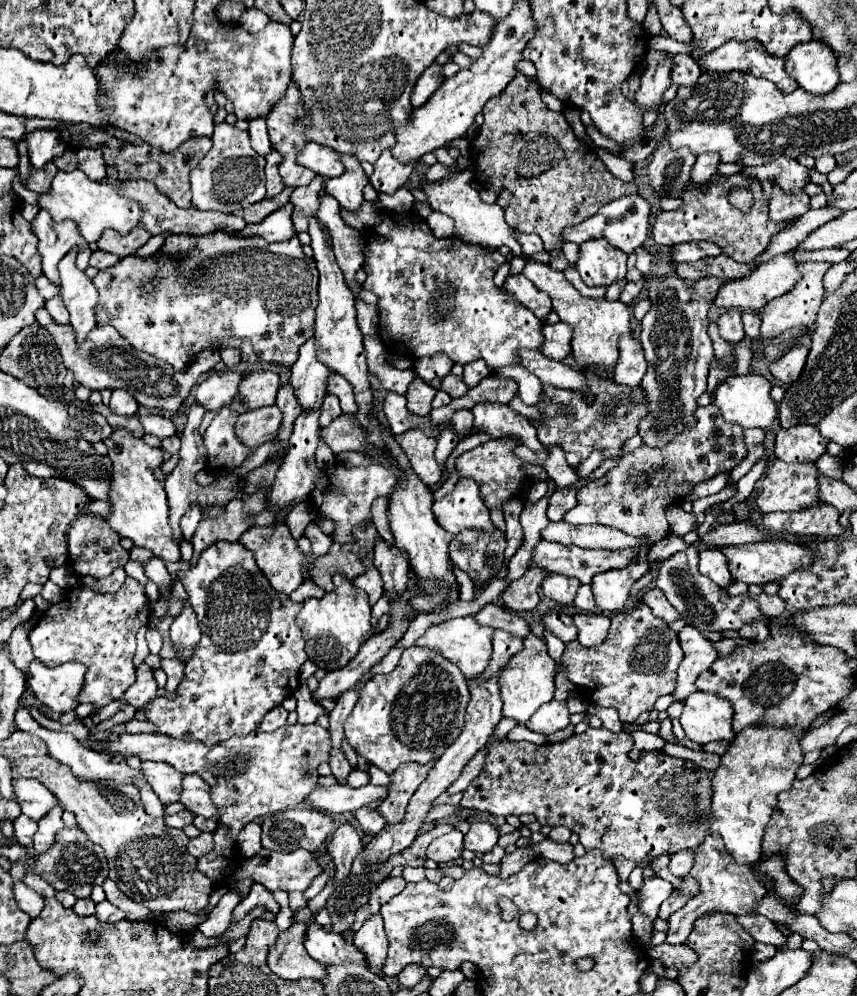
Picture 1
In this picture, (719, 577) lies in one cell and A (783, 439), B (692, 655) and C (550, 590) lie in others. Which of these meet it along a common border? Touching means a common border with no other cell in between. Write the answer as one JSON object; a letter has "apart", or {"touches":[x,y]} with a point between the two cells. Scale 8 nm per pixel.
{"A":"apart","B":"apart","C":"apart"}

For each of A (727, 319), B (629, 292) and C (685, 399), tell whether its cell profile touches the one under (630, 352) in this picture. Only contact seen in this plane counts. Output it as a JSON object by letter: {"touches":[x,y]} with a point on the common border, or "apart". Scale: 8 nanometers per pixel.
{"A":"apart","B":"apart","C":{"touches":[646,362]}}

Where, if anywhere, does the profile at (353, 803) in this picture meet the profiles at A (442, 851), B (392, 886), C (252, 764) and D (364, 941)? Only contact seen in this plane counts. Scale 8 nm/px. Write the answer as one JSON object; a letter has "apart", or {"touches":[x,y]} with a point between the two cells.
{"A":"apart","B":"apart","C":{"touches":[309,794]},"D":"apart"}

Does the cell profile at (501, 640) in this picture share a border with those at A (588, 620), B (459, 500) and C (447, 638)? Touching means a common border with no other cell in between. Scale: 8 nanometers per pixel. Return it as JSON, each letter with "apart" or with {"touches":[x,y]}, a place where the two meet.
{"A":"apart","B":"apart","C":{"touches":[491,654]}}

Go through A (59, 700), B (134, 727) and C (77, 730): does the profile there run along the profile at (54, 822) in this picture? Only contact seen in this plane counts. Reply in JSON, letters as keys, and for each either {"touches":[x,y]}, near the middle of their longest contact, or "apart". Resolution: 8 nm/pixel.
{"A":"apart","B":"apart","C":"apart"}

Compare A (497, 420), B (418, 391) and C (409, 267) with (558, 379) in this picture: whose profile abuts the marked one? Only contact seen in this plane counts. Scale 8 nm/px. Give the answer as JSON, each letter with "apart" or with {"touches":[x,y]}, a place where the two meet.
{"A":"apart","B":"apart","C":{"touches":[525,348]}}

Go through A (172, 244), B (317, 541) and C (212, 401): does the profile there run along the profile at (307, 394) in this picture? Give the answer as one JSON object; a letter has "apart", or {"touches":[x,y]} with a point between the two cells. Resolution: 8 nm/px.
{"A":{"touches":[298,351]},"B":"apart","C":"apart"}

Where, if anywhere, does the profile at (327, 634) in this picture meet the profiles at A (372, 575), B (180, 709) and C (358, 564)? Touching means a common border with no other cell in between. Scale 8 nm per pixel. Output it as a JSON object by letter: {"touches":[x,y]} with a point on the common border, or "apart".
{"A":{"touches":[363,591]},"B":{"touches":[301,631]},"C":{"touches":[333,582]}}

